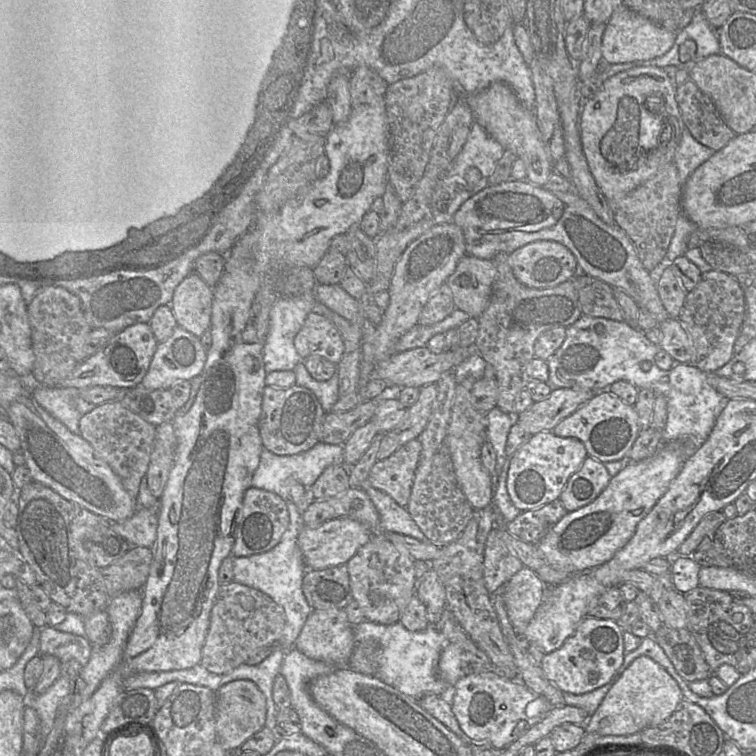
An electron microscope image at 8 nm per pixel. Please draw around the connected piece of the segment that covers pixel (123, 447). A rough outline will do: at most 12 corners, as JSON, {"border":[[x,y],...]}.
{"border":[[120,401],[82,415],[81,436],[137,499],[156,426]]}

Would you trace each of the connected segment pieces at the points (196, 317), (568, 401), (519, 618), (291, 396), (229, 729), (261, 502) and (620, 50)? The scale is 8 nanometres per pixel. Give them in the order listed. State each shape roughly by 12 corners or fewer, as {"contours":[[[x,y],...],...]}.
{"contours":[[[195,272],[175,288],[177,324],[200,338],[213,289]],[[554,388],[515,420],[532,435],[553,431],[594,397],[590,389]],[[524,566],[502,589],[508,618],[524,635],[546,586]],[[265,386],[263,446],[294,455],[320,442],[327,412],[308,388]],[[251,680],[216,692],[216,740],[237,752],[265,727],[266,698]],[[251,486],[231,556],[267,552],[288,526],[287,502]],[[622,4],[606,23],[610,64],[667,53],[676,32]]]}

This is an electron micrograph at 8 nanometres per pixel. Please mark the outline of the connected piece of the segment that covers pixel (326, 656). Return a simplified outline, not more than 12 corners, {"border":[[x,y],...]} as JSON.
{"border":[[314,609],[294,647],[348,667],[356,646],[345,609]]}

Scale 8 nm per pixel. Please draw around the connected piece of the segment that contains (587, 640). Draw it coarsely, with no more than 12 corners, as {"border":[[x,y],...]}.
{"border":[[587,616],[540,666],[575,695],[607,684],[626,653],[615,620]]}

